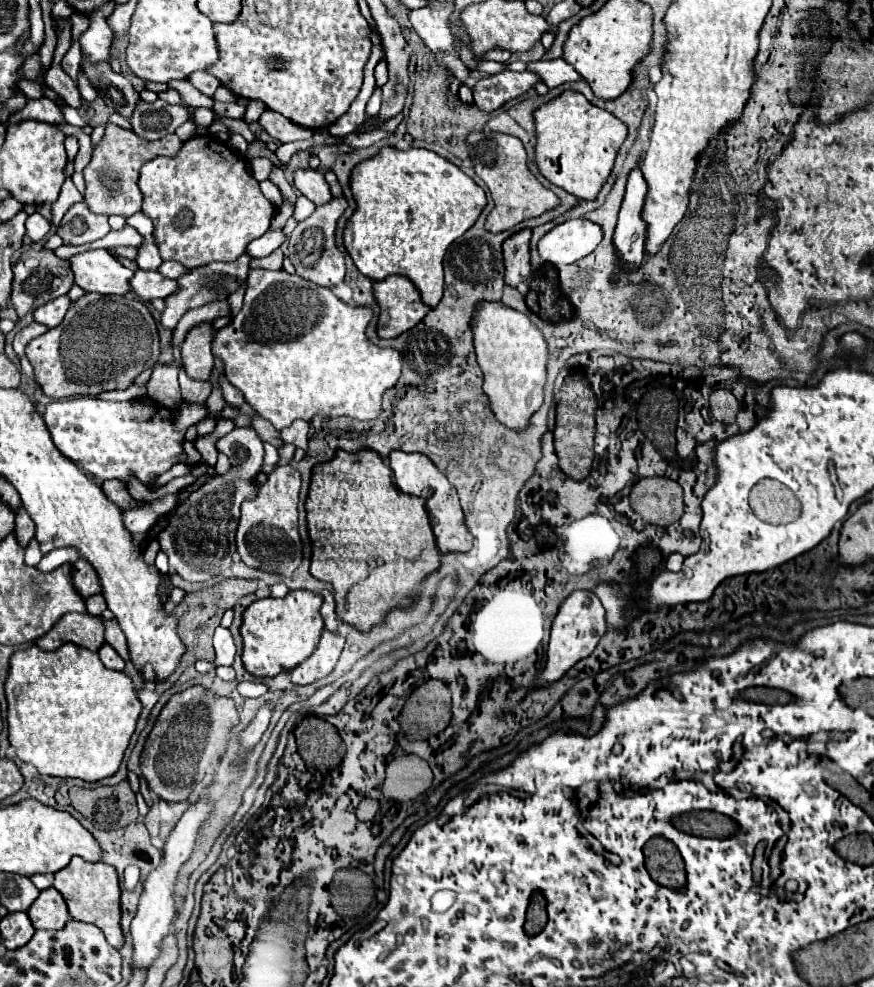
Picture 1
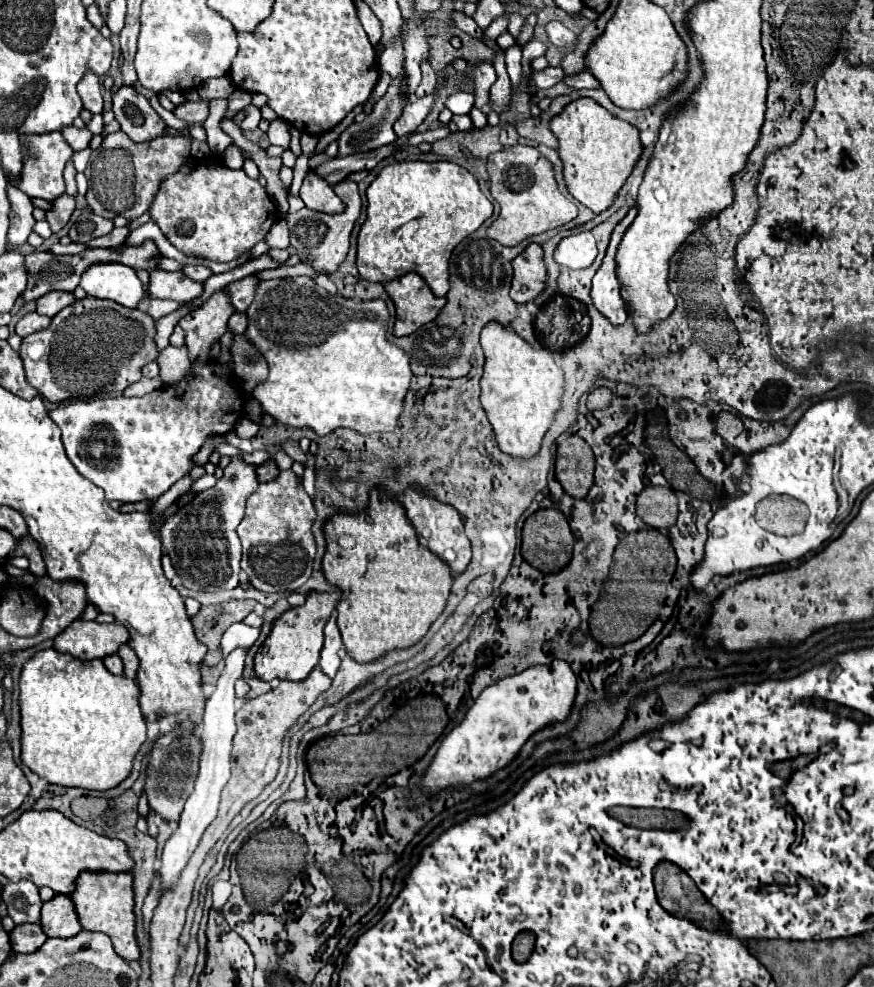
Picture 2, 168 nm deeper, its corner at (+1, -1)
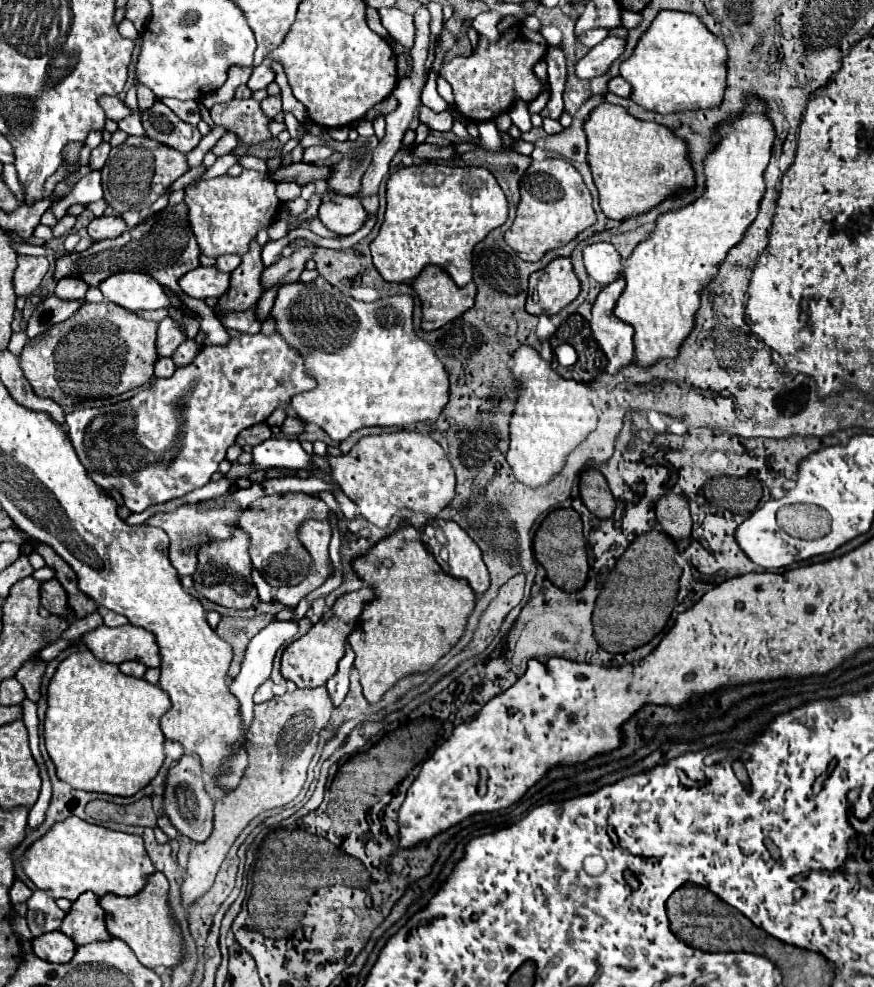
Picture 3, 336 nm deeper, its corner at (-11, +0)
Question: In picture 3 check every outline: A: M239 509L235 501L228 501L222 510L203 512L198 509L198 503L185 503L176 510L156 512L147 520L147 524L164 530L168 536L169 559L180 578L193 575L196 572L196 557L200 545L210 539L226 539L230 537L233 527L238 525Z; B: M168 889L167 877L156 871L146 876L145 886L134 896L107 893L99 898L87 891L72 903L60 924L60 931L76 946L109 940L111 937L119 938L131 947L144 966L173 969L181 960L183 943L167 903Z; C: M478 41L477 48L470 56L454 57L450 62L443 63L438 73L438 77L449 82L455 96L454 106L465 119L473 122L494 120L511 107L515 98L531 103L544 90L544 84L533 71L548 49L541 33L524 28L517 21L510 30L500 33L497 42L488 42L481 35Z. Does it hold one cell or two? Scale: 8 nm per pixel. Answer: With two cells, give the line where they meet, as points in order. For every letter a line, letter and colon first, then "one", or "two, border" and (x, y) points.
A: one
B: two, border (99, 898), (98, 903), (103, 910), (103, 924), (112, 936)
C: one

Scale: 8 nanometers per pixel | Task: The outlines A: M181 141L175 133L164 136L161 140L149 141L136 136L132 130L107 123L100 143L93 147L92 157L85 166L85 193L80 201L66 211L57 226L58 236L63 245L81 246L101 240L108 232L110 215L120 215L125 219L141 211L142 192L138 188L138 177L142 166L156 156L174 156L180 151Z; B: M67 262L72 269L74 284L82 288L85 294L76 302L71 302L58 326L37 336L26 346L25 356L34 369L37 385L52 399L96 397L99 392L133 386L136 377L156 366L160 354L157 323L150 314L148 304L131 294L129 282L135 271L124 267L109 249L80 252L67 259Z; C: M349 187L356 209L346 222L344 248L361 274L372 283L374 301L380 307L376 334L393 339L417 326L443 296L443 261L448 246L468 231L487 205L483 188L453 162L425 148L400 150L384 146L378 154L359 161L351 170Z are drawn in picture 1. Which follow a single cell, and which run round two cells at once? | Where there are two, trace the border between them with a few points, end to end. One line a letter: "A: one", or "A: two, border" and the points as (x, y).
A: two, border (83, 200), (93, 212), (107, 216)
B: two, border (85, 293), (95, 292), (107, 295), (128, 292), (130, 294)
C: two, border (373, 281), (383, 279), (388, 274), (405, 275), (417, 290), (420, 299), (430, 309)

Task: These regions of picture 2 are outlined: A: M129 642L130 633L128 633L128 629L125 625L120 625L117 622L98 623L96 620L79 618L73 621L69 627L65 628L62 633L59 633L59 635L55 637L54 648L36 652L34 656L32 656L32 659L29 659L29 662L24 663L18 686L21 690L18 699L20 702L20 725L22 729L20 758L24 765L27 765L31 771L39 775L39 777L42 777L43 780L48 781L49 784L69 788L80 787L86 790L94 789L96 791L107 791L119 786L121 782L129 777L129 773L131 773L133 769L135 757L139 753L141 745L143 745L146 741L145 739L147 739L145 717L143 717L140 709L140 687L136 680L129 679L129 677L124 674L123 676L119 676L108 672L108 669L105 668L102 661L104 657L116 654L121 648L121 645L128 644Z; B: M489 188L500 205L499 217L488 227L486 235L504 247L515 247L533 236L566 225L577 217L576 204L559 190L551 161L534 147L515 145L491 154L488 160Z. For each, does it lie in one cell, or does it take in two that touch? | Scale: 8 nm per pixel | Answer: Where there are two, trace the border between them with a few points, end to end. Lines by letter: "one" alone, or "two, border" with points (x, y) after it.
A: two, border (54, 648), (85, 661), (93, 658), (102, 659)
B: one

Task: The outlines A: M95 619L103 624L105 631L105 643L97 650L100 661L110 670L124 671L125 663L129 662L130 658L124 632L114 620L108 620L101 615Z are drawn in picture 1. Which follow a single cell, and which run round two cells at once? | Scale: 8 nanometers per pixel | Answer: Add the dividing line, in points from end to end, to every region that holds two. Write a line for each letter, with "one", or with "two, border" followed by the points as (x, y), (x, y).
A: two, border (105, 643), (116, 652), (125, 662)

